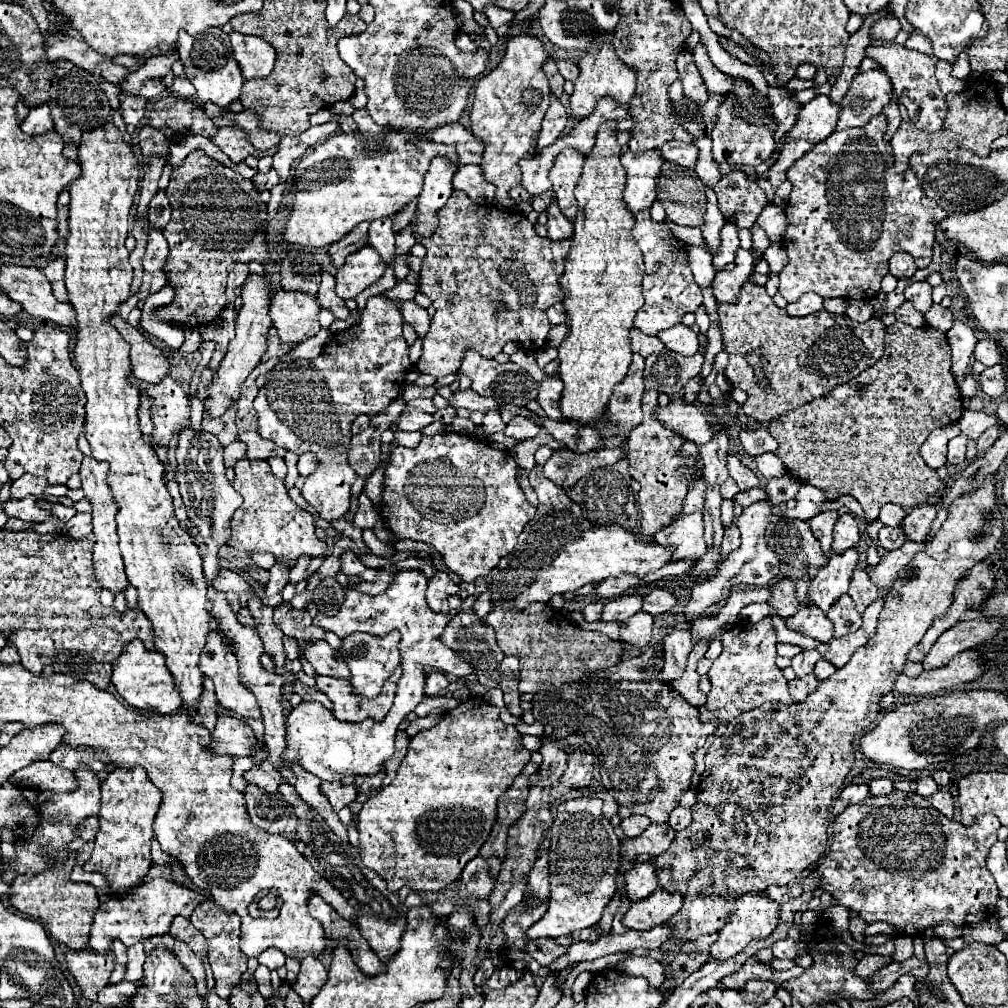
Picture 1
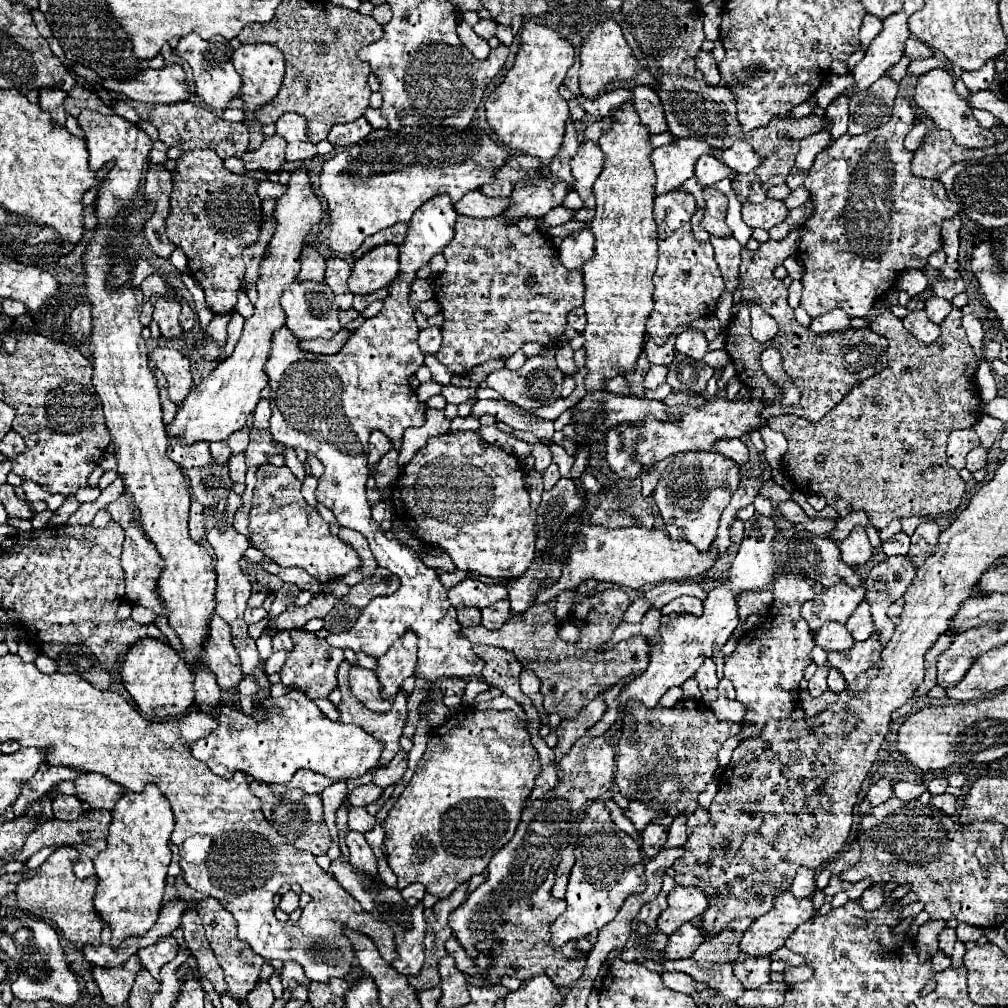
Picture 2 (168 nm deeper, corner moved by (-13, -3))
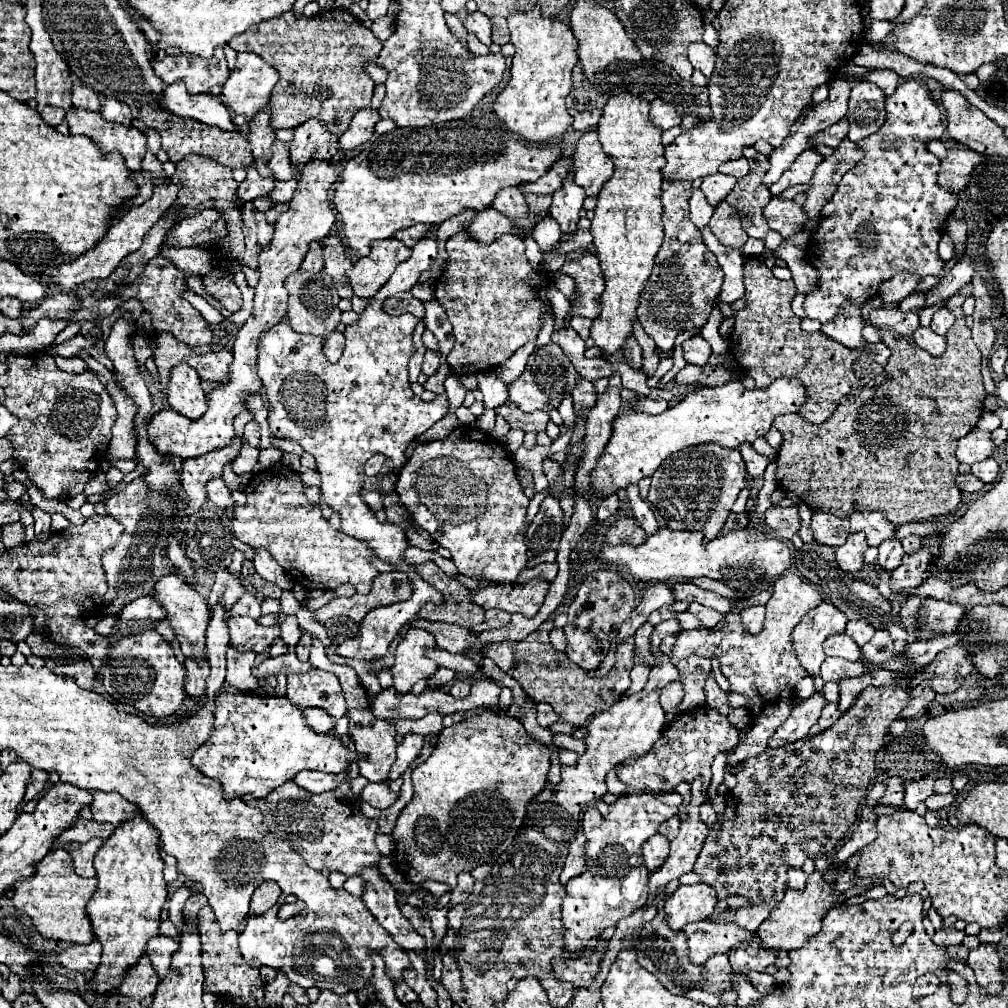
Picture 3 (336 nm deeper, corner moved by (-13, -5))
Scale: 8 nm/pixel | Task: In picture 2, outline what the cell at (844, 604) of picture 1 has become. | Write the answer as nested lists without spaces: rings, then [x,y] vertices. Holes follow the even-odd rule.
[[[862,601],[858,609],[850,615],[850,619],[846,621],[846,629],[852,633],[854,641],[866,641],[874,633],[874,623],[870,617],[868,601]]]

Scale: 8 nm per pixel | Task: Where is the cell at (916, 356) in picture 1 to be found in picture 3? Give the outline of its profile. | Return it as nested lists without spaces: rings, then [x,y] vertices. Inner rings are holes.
[[[969,283],[948,299],[948,309],[956,315],[956,323],[946,333],[946,351],[940,357],[932,357],[924,349],[916,347],[916,343],[910,343],[906,337],[898,335],[896,331],[882,328],[880,329],[882,340],[888,349],[892,351],[892,355],[888,359],[888,365],[884,367],[884,371],[880,375],[876,375],[876,379],[872,379],[870,383],[866,383],[860,391],[854,391],[852,395],[846,395],[840,401],[840,405],[836,407],[836,411],[830,415],[830,419],[826,419],[820,425],[812,425],[812,423],[808,423],[804,417],[796,415],[796,413],[780,415],[780,417],[774,419],[772,425],[784,437],[784,441],[782,441],[780,449],[778,449],[778,457],[776,457],[776,481],[778,481],[780,489],[796,493],[814,511],[828,511],[828,513],[838,515],[838,517],[848,517],[854,511],[880,511],[894,525],[904,525],[904,523],[912,523],[912,521],[934,521],[936,517],[948,515],[948,513],[952,513],[958,507],[958,503],[960,503],[960,489],[954,483],[954,479],[958,475],[958,463],[956,463],[956,457],[954,457],[956,443],[958,443],[960,437],[964,437],[966,433],[970,433],[976,427],[976,423],[978,423],[978,419],[982,415],[982,409],[984,409],[984,399],[986,399],[986,391],[984,391],[982,375],[980,375],[980,351],[974,345],[974,341],[972,341],[970,329],[964,323],[964,311],[960,307],[972,292],[973,286]]]

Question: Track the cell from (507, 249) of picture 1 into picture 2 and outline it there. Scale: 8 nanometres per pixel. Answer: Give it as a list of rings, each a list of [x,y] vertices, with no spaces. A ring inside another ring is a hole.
[[[458,215],[454,239],[444,247],[446,271],[434,281],[434,297],[442,307],[442,347],[436,359],[448,367],[452,375],[466,375],[472,367],[490,361],[506,359],[524,343],[534,341],[550,347],[566,329],[566,317],[572,309],[584,303],[584,283],[578,271],[566,271],[556,257],[556,247],[542,231],[522,235],[516,225],[506,225],[502,217],[472,219]]]

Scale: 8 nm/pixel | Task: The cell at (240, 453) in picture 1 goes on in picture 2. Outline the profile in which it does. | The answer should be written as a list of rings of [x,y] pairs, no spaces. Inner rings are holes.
[[[240,453],[240,455],[232,455],[230,461],[228,461],[228,467],[230,467],[230,479],[232,479],[234,483],[244,483],[244,477],[246,477],[244,453]]]

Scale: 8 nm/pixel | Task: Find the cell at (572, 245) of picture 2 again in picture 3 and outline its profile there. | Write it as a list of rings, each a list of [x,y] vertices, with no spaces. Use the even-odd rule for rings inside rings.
[[[582,255],[582,259],[566,261],[560,269],[562,273],[570,275],[576,281],[576,291],[580,291],[580,307],[572,311],[572,315],[582,315],[594,319],[598,313],[596,297],[600,297],[600,291],[604,291],[604,275],[598,265],[596,255]]]

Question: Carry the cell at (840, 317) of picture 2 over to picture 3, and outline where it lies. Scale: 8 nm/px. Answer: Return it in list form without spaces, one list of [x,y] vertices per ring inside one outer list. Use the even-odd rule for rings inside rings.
[[[848,305],[848,311],[844,311],[844,315],[836,315],[836,319],[832,323],[822,325],[822,333],[838,343],[842,343],[844,347],[860,347],[866,345],[866,341],[862,339],[862,327],[866,323],[862,321],[860,315],[860,307],[856,305]]]

